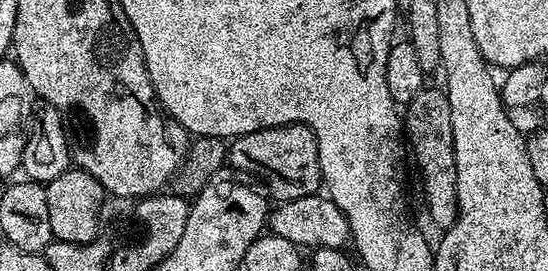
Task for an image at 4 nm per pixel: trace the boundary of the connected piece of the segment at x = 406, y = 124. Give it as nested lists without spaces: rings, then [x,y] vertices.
[[[426,88],[419,91],[415,100],[411,100],[404,107],[403,129],[408,149],[411,151],[412,161],[413,158],[417,161],[417,166],[421,169],[421,178],[425,181],[425,206],[429,209],[429,218],[438,226],[438,231],[447,231],[457,219],[457,172],[455,168],[455,144],[451,130],[451,108],[444,89]]]

